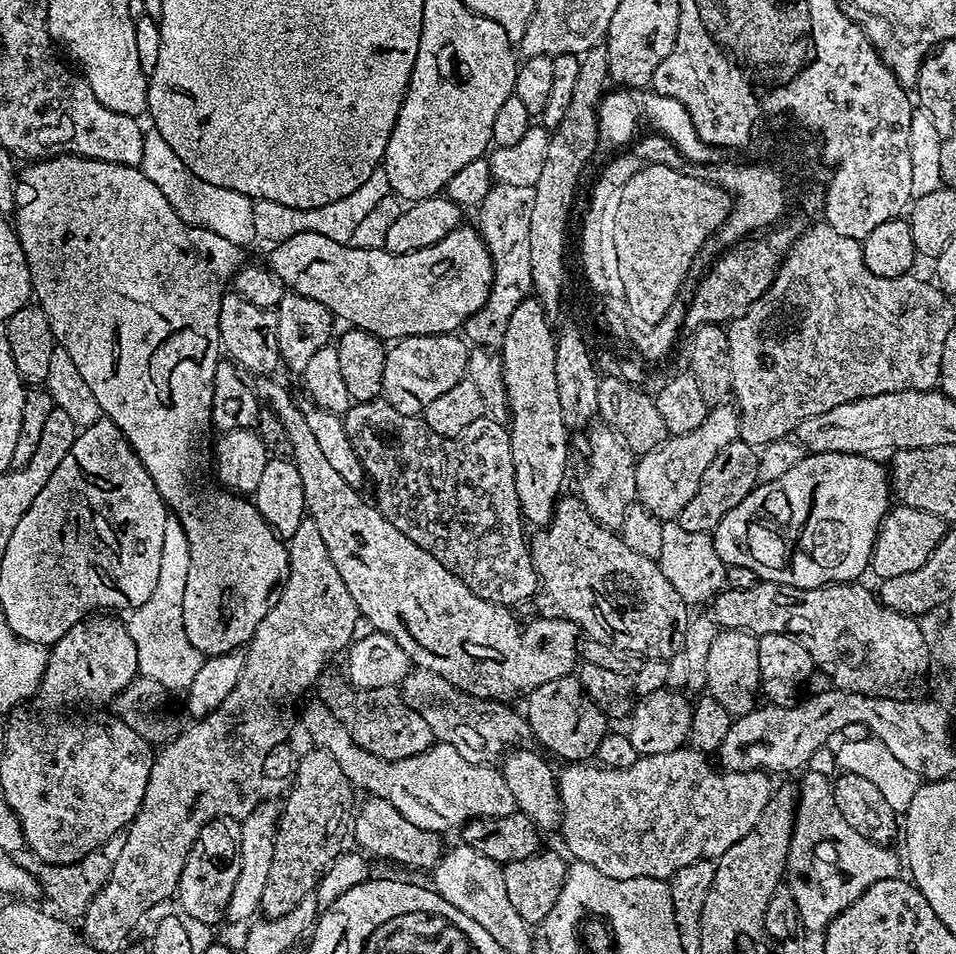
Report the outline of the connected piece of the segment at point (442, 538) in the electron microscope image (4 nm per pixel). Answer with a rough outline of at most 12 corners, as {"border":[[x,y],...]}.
{"border":[[383,398],[342,419],[380,513],[474,594],[517,606],[512,434],[453,440]]}

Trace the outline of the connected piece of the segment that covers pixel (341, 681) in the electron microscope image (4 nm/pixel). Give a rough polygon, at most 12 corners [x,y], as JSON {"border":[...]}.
{"border":[[343,675],[319,699],[360,751],[391,762],[432,747],[422,714],[395,687]]}

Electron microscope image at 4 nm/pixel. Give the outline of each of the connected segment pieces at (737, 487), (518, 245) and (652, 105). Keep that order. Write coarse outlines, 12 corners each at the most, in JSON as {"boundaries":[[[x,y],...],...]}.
{"boundaries":[[[743,438],[718,450],[678,522],[713,533],[758,483]],[[493,183],[478,205],[492,289],[467,339],[499,349],[532,292],[534,188]],[[618,88],[600,100],[598,146],[641,135],[673,142],[692,164],[721,161],[677,99]]]}

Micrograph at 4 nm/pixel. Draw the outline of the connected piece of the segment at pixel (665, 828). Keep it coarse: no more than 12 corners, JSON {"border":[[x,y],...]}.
{"border":[[685,746],[559,771],[564,840],[610,878],[719,860],[774,784]]}

